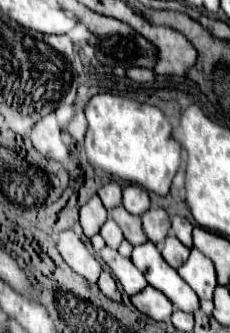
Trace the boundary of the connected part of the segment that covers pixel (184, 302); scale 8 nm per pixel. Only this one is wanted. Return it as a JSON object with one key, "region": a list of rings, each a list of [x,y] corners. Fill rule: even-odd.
{"region":[[[147,240],[145,244],[135,246],[131,260],[143,272],[147,282],[153,288],[161,290],[177,308],[181,308],[183,312],[195,312],[199,308],[197,294],[185,280],[179,278],[177,270],[163,260],[161,252],[153,242]]]}

